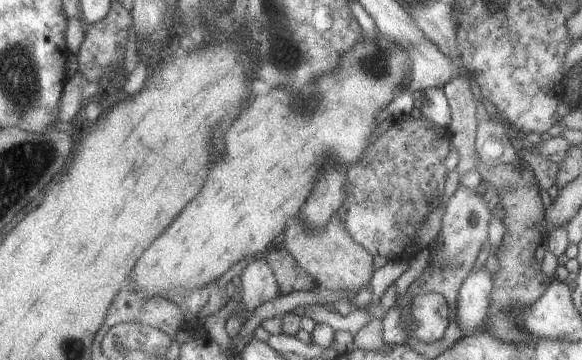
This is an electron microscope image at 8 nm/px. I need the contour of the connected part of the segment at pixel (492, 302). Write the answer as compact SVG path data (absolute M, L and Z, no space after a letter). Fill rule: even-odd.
M477 157L477 166L475 167L475 171L479 173L480 177L482 177L485 182L488 180L499 181L496 185L498 196L500 198L498 204L500 204L500 207L504 209L504 217L501 222L504 224L505 232L501 238L501 244L495 253L501 270L493 279L493 286L489 295L489 318L487 319L487 328L490 328L495 333L496 337L504 340L505 342L521 344L522 342L531 340L534 337L523 332L517 324L508 324L507 316L503 313L503 311L508 306L511 306L512 300L516 300L521 304L529 304L536 301L536 299L544 293L547 285L552 281L552 278L545 277L541 273L540 263L538 263L538 261L534 258L534 249L536 249L536 247L538 247L538 245L542 242L542 233L540 233L539 229L544 208L542 207L542 202L540 202L537 185L534 181L532 181L533 172L522 159L519 159L519 163L514 166L502 164L498 166L491 166L482 163L482 161L480 161ZM510 180L515 182L514 187L516 189L514 189L514 191L508 191L507 182Z

